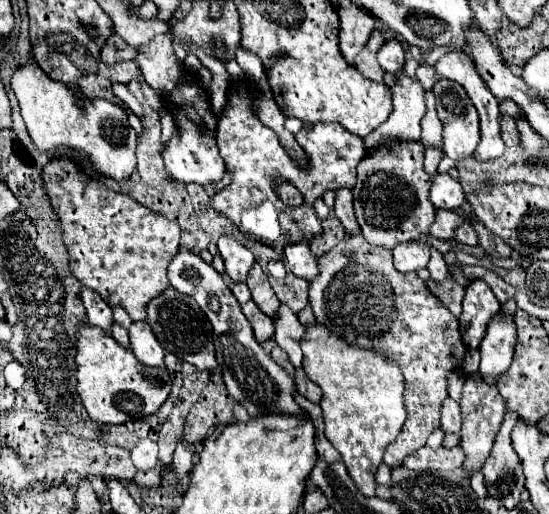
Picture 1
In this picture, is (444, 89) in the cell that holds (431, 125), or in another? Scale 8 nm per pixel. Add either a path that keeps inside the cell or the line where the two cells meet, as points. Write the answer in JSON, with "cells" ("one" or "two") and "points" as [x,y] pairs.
{"cells":"two","points":[[432,89],[437,99],[437,114],[439,116],[439,120],[441,120],[442,122],[442,147]]}

